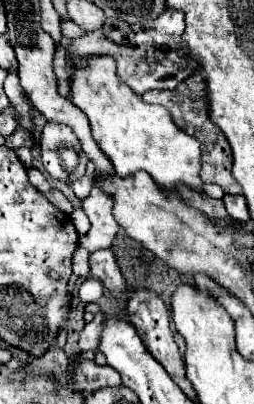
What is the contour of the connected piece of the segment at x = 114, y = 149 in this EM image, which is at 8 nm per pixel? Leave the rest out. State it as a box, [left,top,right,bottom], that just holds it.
[70,57,202,193]

